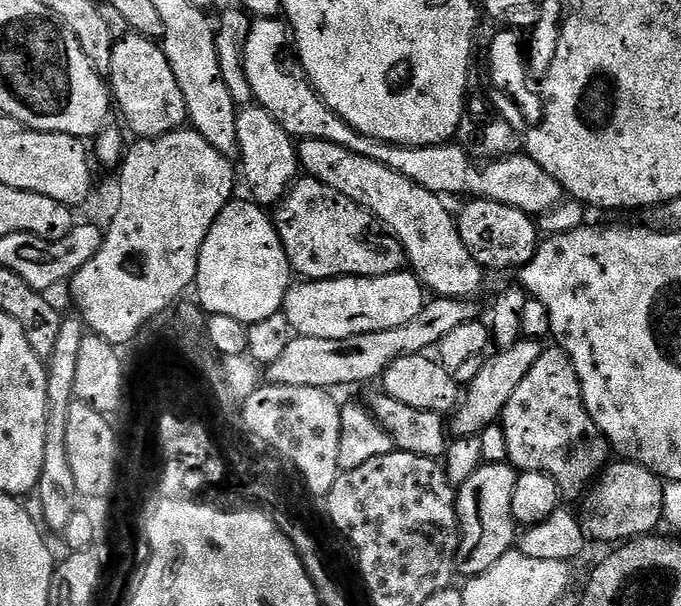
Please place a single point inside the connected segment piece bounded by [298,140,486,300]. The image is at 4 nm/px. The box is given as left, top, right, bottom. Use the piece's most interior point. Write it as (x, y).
(433, 249)

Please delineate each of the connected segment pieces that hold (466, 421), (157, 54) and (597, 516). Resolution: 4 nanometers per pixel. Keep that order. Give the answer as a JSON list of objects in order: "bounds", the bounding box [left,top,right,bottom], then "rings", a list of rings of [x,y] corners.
[{"bounds":[451,338,541,438],"rings":[[[521,338],[514,346],[497,351],[497,356],[489,355],[482,370],[478,370],[478,378],[474,378],[474,382],[467,385],[462,403],[451,413],[451,435],[456,438],[479,436],[483,428],[497,423],[504,415],[506,402],[510,402],[514,390],[518,390],[518,385],[521,384],[522,378],[526,378],[530,366],[538,362],[541,351],[541,341]]]},{"bounds":[106,34,188,140],"rings":[[[135,34],[117,39],[106,76],[118,116],[120,112],[121,118],[128,123],[127,131],[132,131],[133,137],[152,140],[188,124],[186,98],[182,98],[178,78],[174,78],[174,70],[170,70],[170,62],[157,41]]]},{"bounds":[578,460,664,546],"rings":[[[630,460],[616,463],[620,464],[609,463],[596,477],[583,497],[584,509],[578,512],[585,537],[600,544],[612,544],[608,546],[619,546],[655,533],[664,519],[664,484],[660,477]]]}]

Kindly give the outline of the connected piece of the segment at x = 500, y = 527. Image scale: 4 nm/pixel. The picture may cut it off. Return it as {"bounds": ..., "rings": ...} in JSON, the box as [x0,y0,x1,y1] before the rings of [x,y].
{"bounds":[454,464,518,577],"rings":[[[481,464],[464,484],[459,485],[456,494],[456,516],[460,520],[454,568],[461,577],[477,576],[502,554],[513,551],[518,540],[518,525],[514,516],[514,486],[517,469],[511,464]]]}

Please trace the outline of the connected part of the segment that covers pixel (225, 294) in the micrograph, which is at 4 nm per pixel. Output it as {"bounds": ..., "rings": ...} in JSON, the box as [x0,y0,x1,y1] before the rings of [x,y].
{"bounds":[194,198,294,325],"rings":[[[240,198],[233,199],[215,219],[209,234],[206,234],[206,242],[202,242],[194,285],[194,296],[200,308],[208,314],[227,314],[229,318],[238,318],[238,322],[252,325],[282,312],[293,280],[294,273],[288,265],[288,255],[271,215],[250,200],[244,202]]]}

